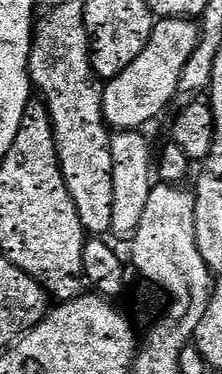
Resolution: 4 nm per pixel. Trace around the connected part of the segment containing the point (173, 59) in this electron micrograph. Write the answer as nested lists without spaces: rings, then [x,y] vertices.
[[[162,18],[155,23],[148,46],[140,50],[140,58],[102,89],[102,113],[111,129],[145,129],[145,124],[152,123],[173,102],[174,95],[178,96],[180,92],[181,72],[196,50],[198,36],[199,25],[190,18]]]

